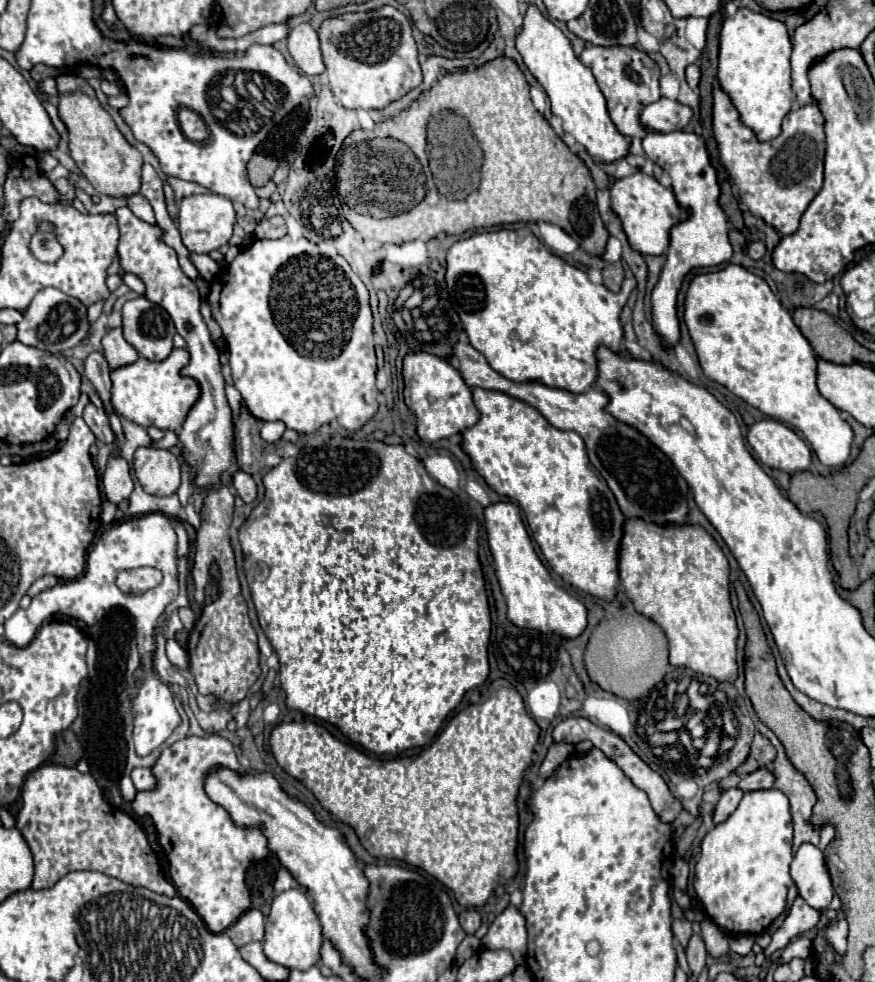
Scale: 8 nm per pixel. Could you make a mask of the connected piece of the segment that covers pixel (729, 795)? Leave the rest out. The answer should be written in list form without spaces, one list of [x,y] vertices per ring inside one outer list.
[[[732,788],[732,790],[724,792],[722,798],[720,798],[720,802],[716,804],[714,824],[722,824],[722,822],[724,822],[724,820],[734,812],[734,810],[736,810],[736,806],[738,806],[740,800],[742,800],[742,796],[744,796],[744,792],[738,790],[738,788]]]

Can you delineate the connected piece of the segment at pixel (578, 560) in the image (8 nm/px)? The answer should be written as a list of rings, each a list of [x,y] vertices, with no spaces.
[[[474,388],[472,394],[474,394],[474,404],[482,416],[472,428],[462,432],[464,436],[462,448],[470,456],[478,474],[500,496],[508,496],[510,500],[518,502],[518,506],[526,516],[530,532],[540,546],[540,552],[546,556],[550,568],[564,582],[570,582],[574,588],[594,598],[612,602],[618,596],[618,584],[620,584],[618,554],[624,536],[626,516],[618,508],[616,498],[608,488],[608,484],[604,482],[604,478],[590,464],[584,440],[576,432],[554,428],[536,408],[508,394],[484,388]]]

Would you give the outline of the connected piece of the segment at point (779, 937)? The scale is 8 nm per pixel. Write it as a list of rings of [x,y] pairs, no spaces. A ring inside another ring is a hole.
[[[798,896],[794,900],[794,904],[792,904],[792,908],[790,908],[790,912],[786,916],[786,920],[782,922],[782,926],[772,934],[770,945],[764,949],[765,956],[769,957],[772,952],[782,950],[794,936],[798,936],[798,934],[802,934],[806,930],[812,930],[818,924],[820,914],[822,914],[820,910],[808,906],[806,900]]]

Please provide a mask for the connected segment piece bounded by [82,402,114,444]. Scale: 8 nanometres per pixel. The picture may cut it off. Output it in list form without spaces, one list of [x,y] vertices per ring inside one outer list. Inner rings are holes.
[[[92,402],[86,404],[84,408],[84,414],[82,414],[84,422],[88,424],[88,428],[94,432],[94,436],[104,442],[104,444],[112,444],[114,442],[114,434],[110,430],[110,424],[108,424],[108,416],[104,412],[104,408],[98,408],[94,406]]]

